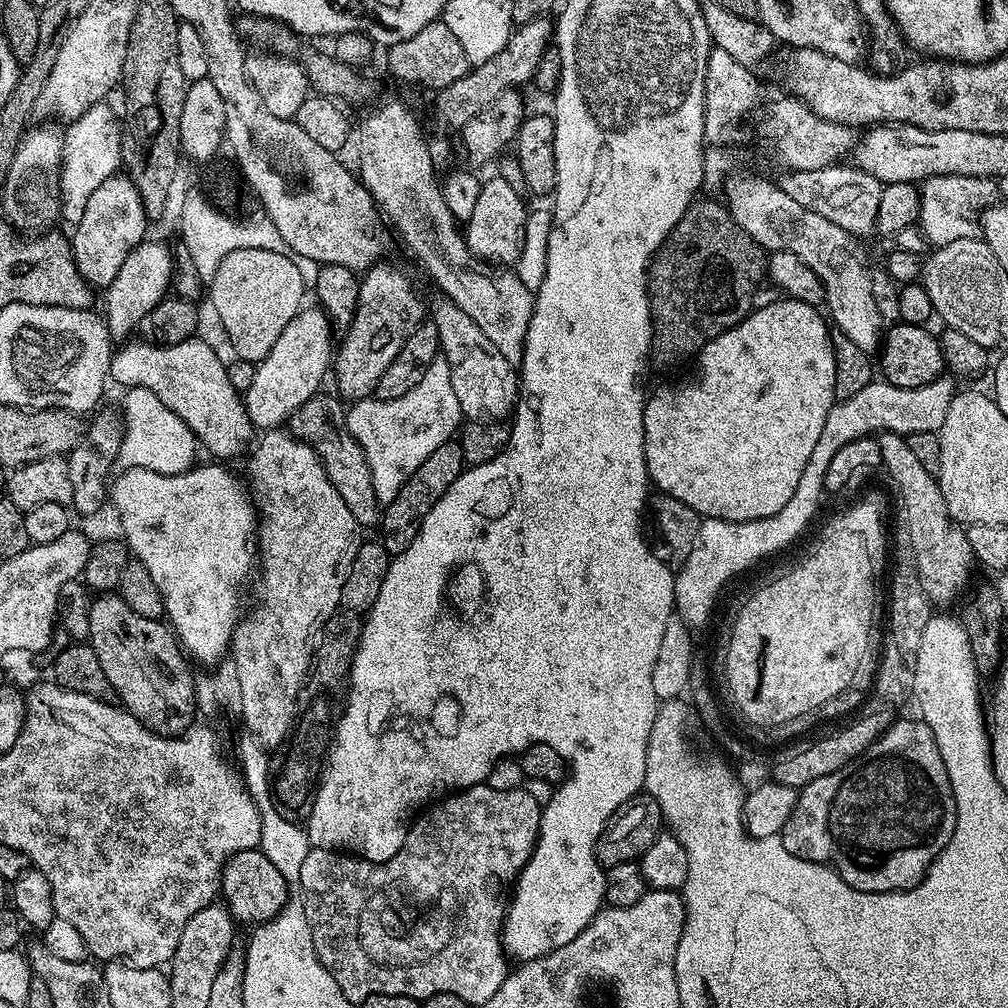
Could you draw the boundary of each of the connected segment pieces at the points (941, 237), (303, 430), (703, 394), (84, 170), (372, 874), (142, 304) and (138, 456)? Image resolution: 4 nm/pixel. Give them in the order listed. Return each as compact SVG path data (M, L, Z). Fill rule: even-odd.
M929 176L920 193L918 228L929 245L939 246L972 236L981 215L997 203L995 179L986 176Z
M324 394L312 396L293 413L290 419L290 431L296 439L303 440L315 450L326 470L326 478L330 478L330 486L338 490L342 502L346 502L350 514L354 514L361 529L368 530L381 523L382 506L374 494L374 481L370 478L370 466L366 462L366 454L362 454L362 446L358 446L356 439L345 429L345 405L335 395L332 396Z
M779 298L772 305L766 306L765 309L758 309L751 311L748 317L737 324L736 327L726 330L722 334L718 334L718 338L714 338L711 342L704 347L698 354L698 361L700 360L700 373L697 374L696 380L692 380L689 384L672 384L669 388L660 388L653 396L647 397L644 405L644 457L646 458L646 466L648 467L648 479L653 485L656 484L663 495L670 498L678 498L678 502L686 502L686 506L690 506L702 518L709 520L729 520L730 522L746 522L747 520L761 520L762 518L770 518L774 514L778 514L778 510L782 510L782 506L786 506L786 502L790 502L790 498L794 498L794 494L798 490L798 482L802 478L802 474L806 470L806 466L810 462L810 454L814 451L814 442L818 442L818 434L822 434L822 426L826 422L826 414L836 400L834 394L834 350L832 349L832 332L830 331L830 324L823 315L819 316L817 309L811 304L804 301Z
M101 101L82 116L69 121L62 135L62 172L60 174L61 219L69 224L82 220L90 195L98 190L106 178L115 175L122 166L122 124L110 103Z
M488 782L476 784L472 788L464 789L463 792L457 792L433 803L427 811L413 819L402 850L398 850L398 854L394 854L394 858L381 864L375 864L339 850L309 847L306 858L302 862L298 885L304 898L306 922L310 922L314 950L318 954L322 966L326 966L326 970L332 975L334 982L338 982L342 994L346 994L346 998L353 1006L360 1005L362 1001L374 994L409 996L421 1002L430 999L434 994L458 994L458 998L465 1000L469 1006L479 1006L482 1002L494 998L494 994L498 994L498 986L502 986L502 982L508 977L510 971L510 960L504 951L502 939L506 900L500 895L503 894L504 887L506 887L506 892L509 885L520 875L520 871L532 857L532 851L536 849L536 839L540 833L542 805L534 802L534 798L530 798L530 794L525 792L523 787L491 788L490 785L491 783Z
M139 244L132 253L122 262L122 270L118 270L118 278L110 282L110 286L103 293L104 308L108 333L113 341L124 342L129 339L128 331L135 329L141 318L150 314L158 302L169 295L172 287L172 270L174 267L174 252L164 244Z
M128 388L123 394L124 437L122 446L114 457L115 467L120 472L141 468L167 476L190 471L197 463L196 450L198 451L198 441L190 426L148 389Z

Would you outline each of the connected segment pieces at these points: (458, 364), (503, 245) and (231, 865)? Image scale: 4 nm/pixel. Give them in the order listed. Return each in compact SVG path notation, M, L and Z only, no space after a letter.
M440 298L436 309L433 312L431 309L430 320L438 326L440 350L450 366L450 382L454 382L461 417L465 421L507 421L513 415L518 399L517 369L502 358L502 350L482 334L478 322L452 300Z
M495 175L495 178L487 178L481 183L477 204L473 213L464 226L464 237L468 248L485 263L494 266L511 267L522 254L523 243L525 242L525 226L528 221L528 206L525 206L525 199L516 193L511 184L502 175Z
M254 847L234 854L224 864L218 892L233 920L241 925L259 926L273 920L284 909L290 895L290 885L286 878L282 878L282 870L278 870L278 866L274 866L274 862L270 862L259 847Z

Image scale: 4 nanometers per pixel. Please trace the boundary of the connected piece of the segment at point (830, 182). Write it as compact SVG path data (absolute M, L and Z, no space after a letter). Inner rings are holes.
M837 162L818 170L789 171L784 177L779 177L778 183L783 192L794 198L794 202L806 206L806 210L814 210L822 218L830 218L834 226L842 226L842 230L846 230L851 236L863 238L873 235L876 232L878 202L882 202L884 185L878 178L866 174L860 168L843 168L844 166Z

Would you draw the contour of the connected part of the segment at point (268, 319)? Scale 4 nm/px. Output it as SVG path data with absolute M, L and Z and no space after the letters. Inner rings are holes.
M265 248L234 250L222 258L210 282L212 308L239 359L259 362L266 358L282 330L301 311L304 276L299 266L291 255Z

